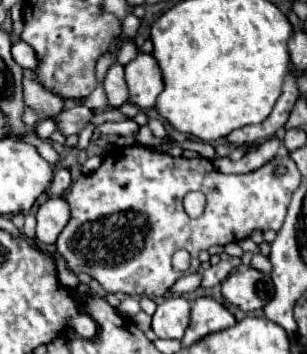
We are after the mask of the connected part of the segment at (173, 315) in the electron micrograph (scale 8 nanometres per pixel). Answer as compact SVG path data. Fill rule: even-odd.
M167 296L157 304L151 328L157 338L183 338L189 324L189 302L183 296Z

